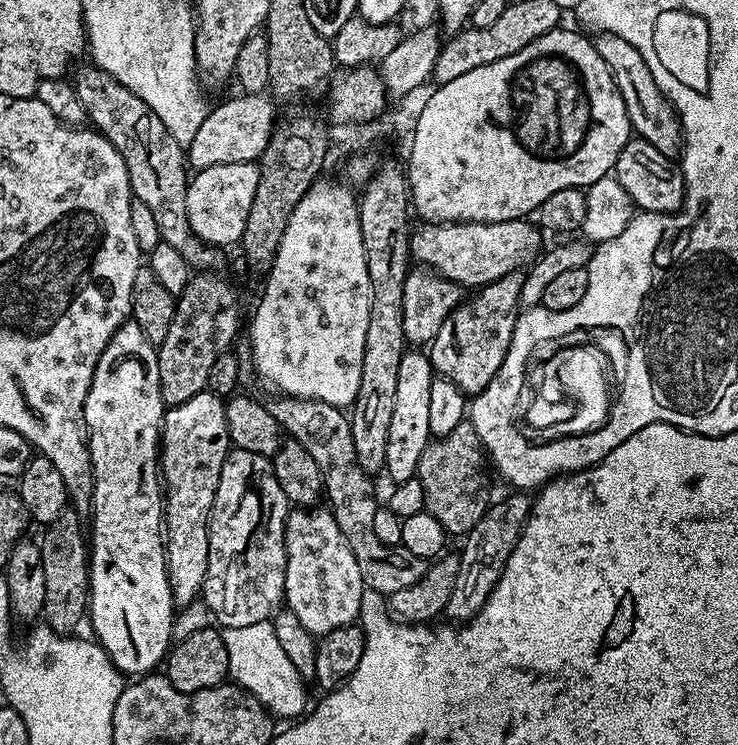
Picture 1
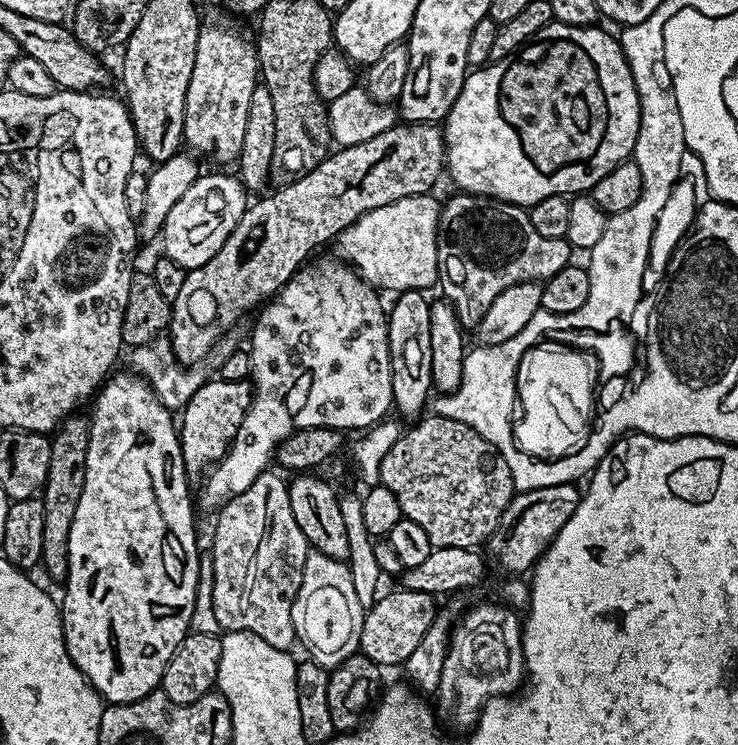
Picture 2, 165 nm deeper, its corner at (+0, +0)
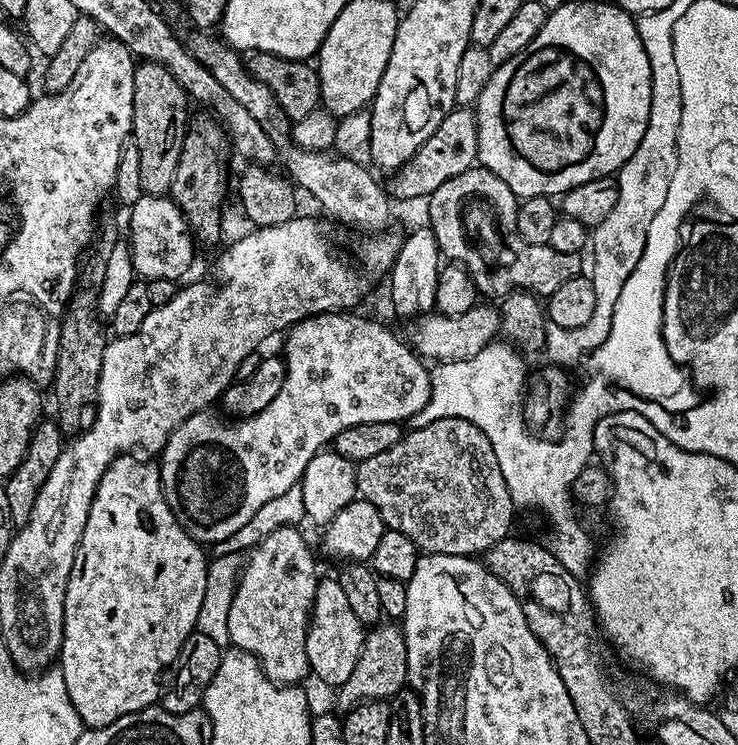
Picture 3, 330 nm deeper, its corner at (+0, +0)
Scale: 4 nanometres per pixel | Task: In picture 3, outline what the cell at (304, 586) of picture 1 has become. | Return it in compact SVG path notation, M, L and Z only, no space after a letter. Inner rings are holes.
M321 579L316 585L314 602L312 603L312 619L308 622L308 633L306 634L306 658L313 677L317 676L324 684L339 686L350 678L354 666L358 666L358 654L364 645L366 635L365 625L355 616L354 609L350 607L350 602L346 598L346 593L342 590L339 579Z

